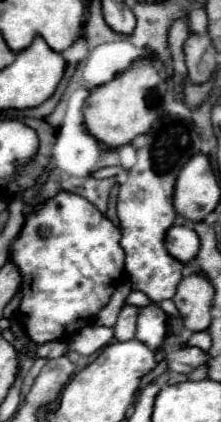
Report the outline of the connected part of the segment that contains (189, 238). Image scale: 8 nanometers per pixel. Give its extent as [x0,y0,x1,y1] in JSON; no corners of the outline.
[165,227,199,265]

